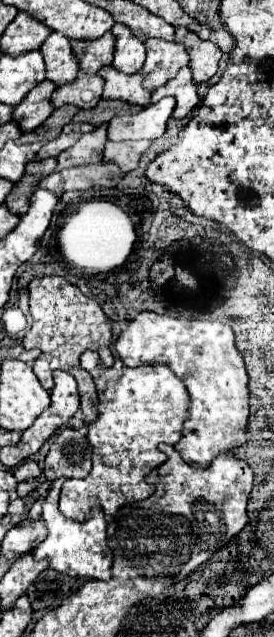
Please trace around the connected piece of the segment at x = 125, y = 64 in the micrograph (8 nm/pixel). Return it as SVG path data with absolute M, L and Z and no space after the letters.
M113 25L111 33L115 35L115 59L113 59L113 67L121 73L133 75L139 73L145 61L145 47L143 43L127 29L127 27L119 27Z

